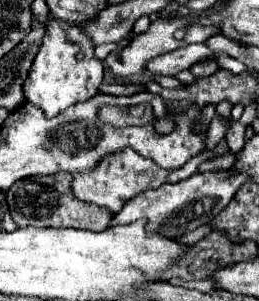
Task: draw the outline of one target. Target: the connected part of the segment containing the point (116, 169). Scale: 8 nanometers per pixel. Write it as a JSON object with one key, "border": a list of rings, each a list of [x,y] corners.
{"border":[[[222,139],[214,150],[204,152],[208,153],[201,153],[195,155],[195,157],[191,157],[183,167],[179,167],[179,169],[175,169],[175,171],[165,171],[165,169],[159,169],[159,165],[155,165],[155,163],[149,161],[147,157],[143,157],[143,155],[139,155],[139,153],[135,153],[133,149],[127,147],[127,149],[123,149],[123,151],[105,155],[105,157],[95,165],[95,169],[89,171],[89,173],[83,173],[83,175],[81,175],[81,173],[73,173],[73,183],[71,183],[71,187],[73,187],[75,197],[79,197],[81,201],[91,201],[91,203],[95,203],[95,205],[103,205],[103,207],[111,209],[111,213],[117,213],[117,211],[121,211],[121,207],[123,207],[129,199],[137,197],[139,193],[143,193],[143,191],[147,191],[147,189],[157,189],[157,187],[161,187],[161,185],[167,183],[167,181],[181,181],[181,179],[187,179],[187,177],[195,175],[199,163],[203,163],[203,161],[215,157],[215,155],[225,155],[225,153],[229,153],[229,148],[225,139]]]}

